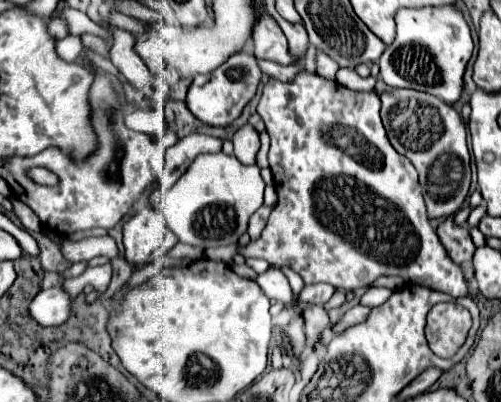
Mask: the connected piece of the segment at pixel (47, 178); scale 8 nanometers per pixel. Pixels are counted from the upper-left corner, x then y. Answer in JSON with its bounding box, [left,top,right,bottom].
[28,168,58,186]

